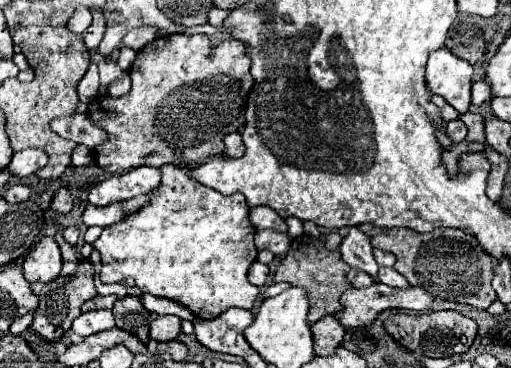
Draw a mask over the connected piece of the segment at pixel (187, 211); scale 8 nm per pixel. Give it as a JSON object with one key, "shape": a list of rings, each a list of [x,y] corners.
{"shape":[[[164,165],[162,183],[158,193],[144,205],[138,213],[130,215],[124,223],[104,227],[102,235],[94,241],[94,249],[100,251],[100,281],[102,283],[122,283],[132,277],[142,293],[152,293],[156,297],[176,299],[186,305],[196,317],[212,319],[230,307],[252,309],[260,289],[248,283],[248,269],[254,263],[258,251],[254,247],[254,233],[248,219],[248,205],[244,195],[222,195],[214,189],[190,179],[184,171],[174,165]]]}

